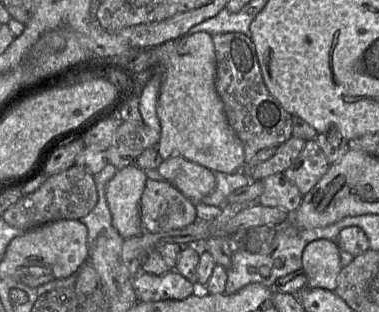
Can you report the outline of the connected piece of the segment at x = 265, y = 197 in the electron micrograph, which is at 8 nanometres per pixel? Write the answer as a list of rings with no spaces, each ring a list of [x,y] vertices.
[[[276,173],[263,180],[264,191],[259,198],[263,206],[276,207],[294,212],[301,204],[303,194],[283,173]]]

